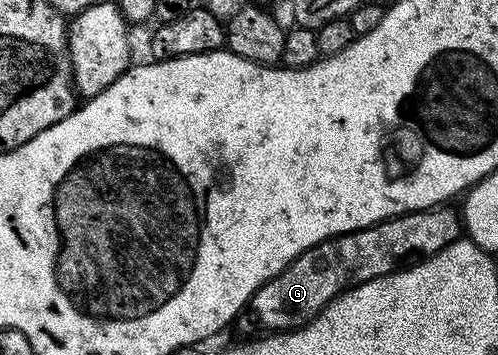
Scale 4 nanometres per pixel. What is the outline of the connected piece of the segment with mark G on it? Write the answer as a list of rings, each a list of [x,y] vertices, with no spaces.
[[[439,205],[429,211],[413,211],[407,215],[397,215],[395,219],[386,219],[383,223],[374,223],[359,231],[347,235],[337,235],[328,241],[320,241],[312,249],[300,253],[296,261],[292,261],[277,275],[272,277],[250,298],[248,304],[249,314],[254,314],[254,319],[266,333],[281,333],[292,331],[295,327],[305,327],[310,320],[315,319],[325,307],[340,293],[352,289],[356,285],[364,285],[364,281],[372,281],[376,277],[391,275],[393,271],[400,271],[410,267],[413,263],[421,263],[423,259],[440,253],[450,243],[463,238],[464,228],[462,216],[457,206]]]

